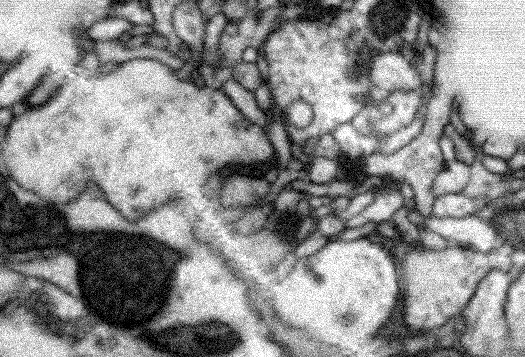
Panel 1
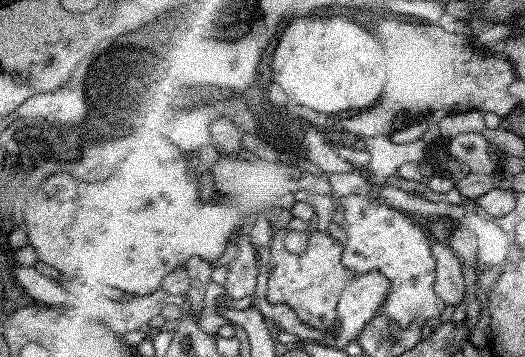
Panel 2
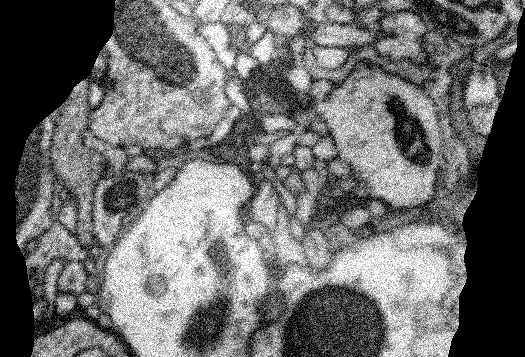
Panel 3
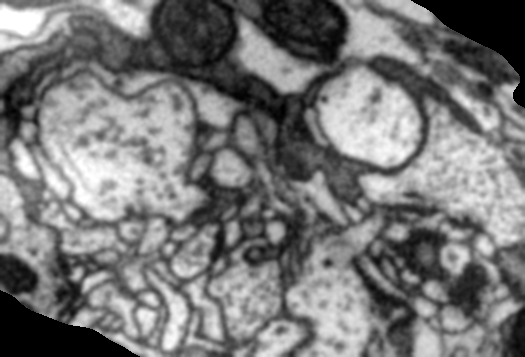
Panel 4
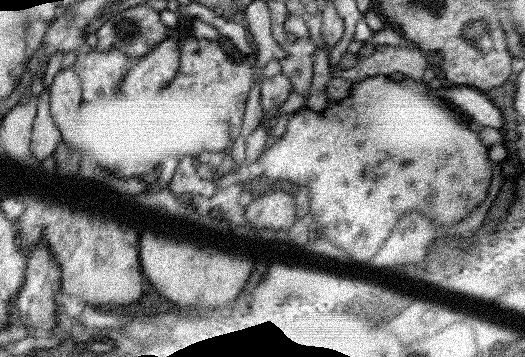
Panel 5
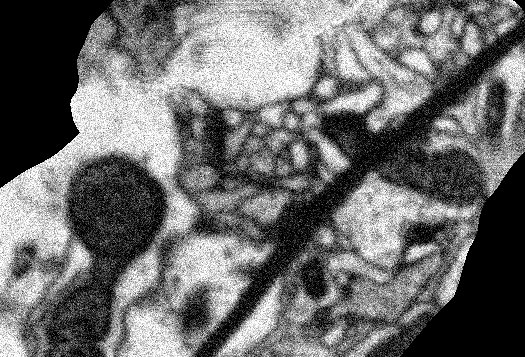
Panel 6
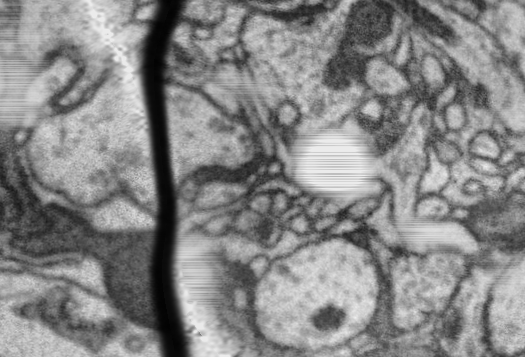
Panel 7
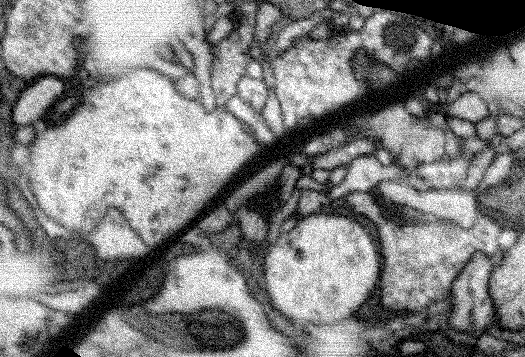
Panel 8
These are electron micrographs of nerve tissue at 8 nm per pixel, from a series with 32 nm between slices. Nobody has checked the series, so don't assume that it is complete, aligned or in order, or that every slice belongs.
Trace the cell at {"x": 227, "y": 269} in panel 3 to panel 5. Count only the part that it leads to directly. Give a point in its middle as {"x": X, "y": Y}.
{"x": 383, "y": 150}

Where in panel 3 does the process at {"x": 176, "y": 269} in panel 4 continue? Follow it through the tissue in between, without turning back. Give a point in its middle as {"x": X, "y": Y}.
{"x": 139, "y": 164}

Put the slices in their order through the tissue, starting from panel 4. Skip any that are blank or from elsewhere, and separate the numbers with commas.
4, 2, 5, 8, 1, 7, 6, 3

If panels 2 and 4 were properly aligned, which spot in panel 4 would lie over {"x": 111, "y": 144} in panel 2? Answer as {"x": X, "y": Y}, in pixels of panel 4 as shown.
{"x": 151, "y": 69}

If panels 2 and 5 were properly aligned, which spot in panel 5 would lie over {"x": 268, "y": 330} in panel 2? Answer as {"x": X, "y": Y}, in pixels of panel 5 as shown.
{"x": 251, "y": 39}

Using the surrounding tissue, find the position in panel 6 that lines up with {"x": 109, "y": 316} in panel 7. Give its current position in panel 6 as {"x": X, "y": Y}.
{"x": 60, "y": 219}

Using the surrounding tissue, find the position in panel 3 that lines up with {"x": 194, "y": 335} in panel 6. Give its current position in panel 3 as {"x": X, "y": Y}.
{"x": 191, "y": 336}

